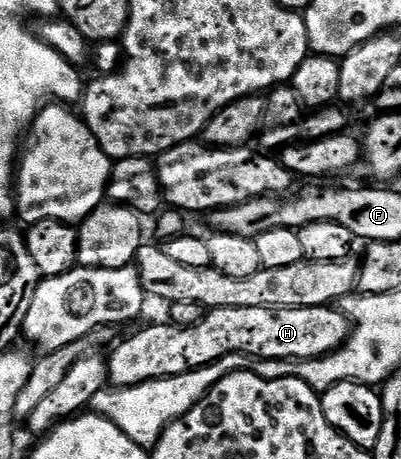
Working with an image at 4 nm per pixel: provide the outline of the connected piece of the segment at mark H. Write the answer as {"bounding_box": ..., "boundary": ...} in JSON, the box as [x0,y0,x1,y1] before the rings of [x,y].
{"bounding_box":[108,307,350,388],"boundary":[[[337,307],[324,308],[249,308],[248,310],[228,310],[212,308],[200,322],[181,328],[169,322],[150,324],[127,340],[119,339],[113,345],[114,353],[108,356],[108,380],[115,388],[127,388],[143,384],[149,380],[159,380],[169,376],[179,376],[216,362],[225,356],[240,355],[259,360],[315,360],[335,352],[350,336],[350,320]]]}

